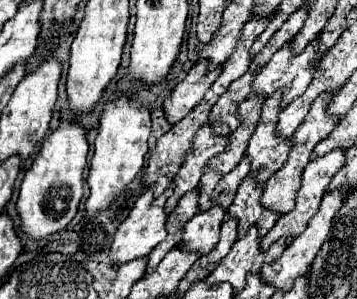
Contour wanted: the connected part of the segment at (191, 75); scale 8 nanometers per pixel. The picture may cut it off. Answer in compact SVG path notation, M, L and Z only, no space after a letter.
M199 61L187 73L187 77L175 87L175 91L171 93L171 97L165 99L165 103L163 103L165 117L167 117L169 123L177 123L197 103L201 103L201 99L207 93L207 89L215 83L217 75L221 75L221 67L223 65L217 65L215 69L209 69L207 67L207 61Z

